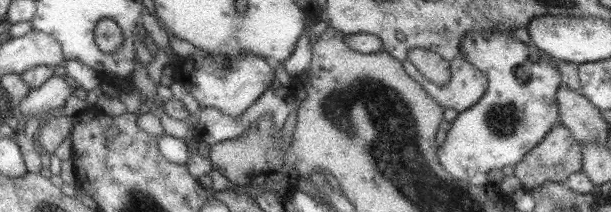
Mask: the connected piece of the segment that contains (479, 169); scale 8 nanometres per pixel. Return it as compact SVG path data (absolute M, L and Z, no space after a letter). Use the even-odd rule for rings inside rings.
M471 32L465 34L459 42L459 53L473 68L485 73L487 77L485 92L476 104L457 114L450 122L445 140L437 147L439 165L455 180L469 185L481 186L486 183L486 174L491 169L515 166L549 132L550 127L558 123L556 102L557 86L561 83L555 59L539 51L535 45L525 45L511 36L501 33ZM531 52L537 52L539 58L533 62Z

